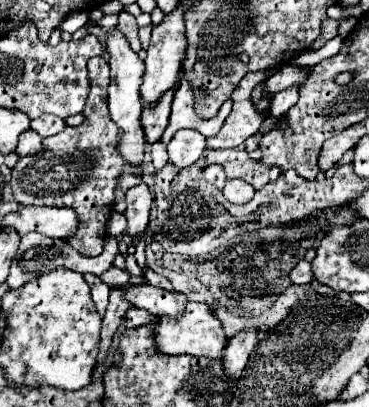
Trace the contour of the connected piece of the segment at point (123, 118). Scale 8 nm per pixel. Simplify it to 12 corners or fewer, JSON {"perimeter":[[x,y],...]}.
{"perimeter":[[116,28],[110,54],[108,110],[122,136],[118,150],[144,164],[140,84],[144,62]]}

